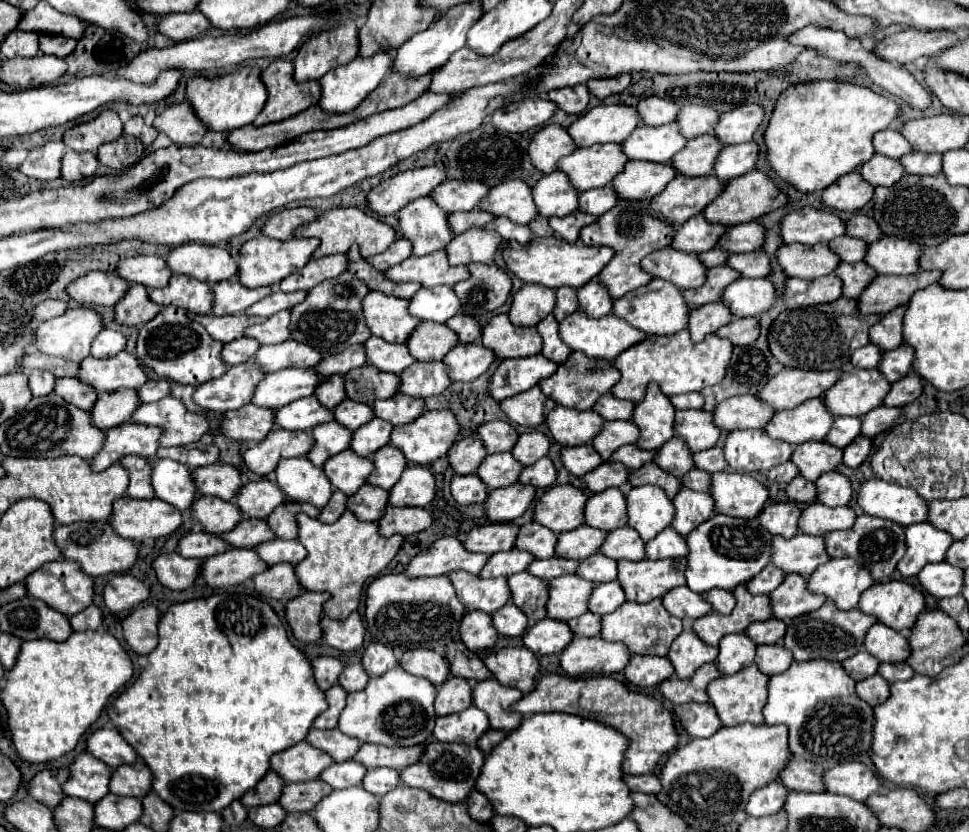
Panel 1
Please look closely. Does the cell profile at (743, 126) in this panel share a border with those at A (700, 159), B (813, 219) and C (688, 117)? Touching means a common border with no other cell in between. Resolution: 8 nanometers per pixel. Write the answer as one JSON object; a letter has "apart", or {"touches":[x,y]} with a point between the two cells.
{"A":{"touches":[717,139]},"B":"apart","C":{"touches":[716,122]}}

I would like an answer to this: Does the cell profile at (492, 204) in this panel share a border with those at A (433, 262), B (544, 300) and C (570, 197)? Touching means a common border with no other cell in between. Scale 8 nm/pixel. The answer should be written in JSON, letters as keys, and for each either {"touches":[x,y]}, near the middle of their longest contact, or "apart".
{"A":"apart","B":"apart","C":{"touches":[533,202]}}

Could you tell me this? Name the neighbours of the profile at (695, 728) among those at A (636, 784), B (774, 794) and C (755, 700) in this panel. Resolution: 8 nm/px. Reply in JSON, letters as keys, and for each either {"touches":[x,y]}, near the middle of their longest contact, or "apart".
{"A":"apart","B":"apart","C":{"touches":[716,713]}}

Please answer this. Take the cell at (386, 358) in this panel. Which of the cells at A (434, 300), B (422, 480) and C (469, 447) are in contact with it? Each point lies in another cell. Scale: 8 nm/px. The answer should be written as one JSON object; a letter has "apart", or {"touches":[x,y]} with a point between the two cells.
{"A":"apart","B":"apart","C":"apart"}

